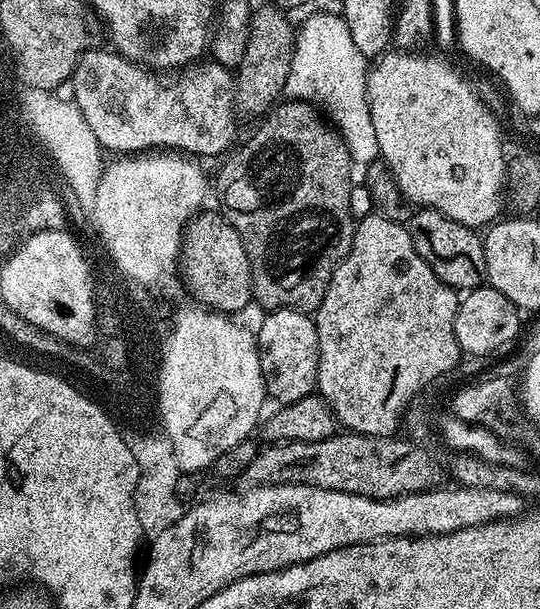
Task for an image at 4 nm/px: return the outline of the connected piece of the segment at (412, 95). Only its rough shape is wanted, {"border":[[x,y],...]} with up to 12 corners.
{"border":[[445,62],[368,67],[378,155],[418,207],[502,217],[507,153]]}

